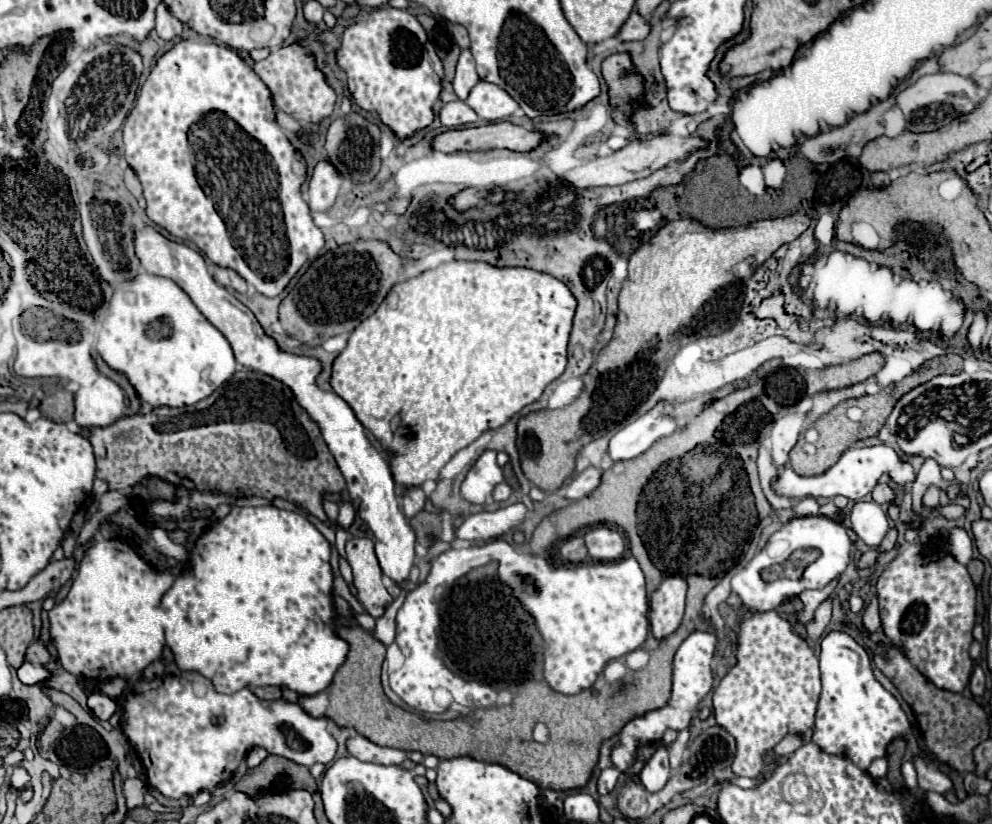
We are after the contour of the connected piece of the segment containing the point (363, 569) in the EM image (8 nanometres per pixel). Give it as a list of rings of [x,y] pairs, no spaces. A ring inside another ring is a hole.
[[[350,538],[346,542],[346,558],[354,572],[356,596],[374,618],[380,618],[394,598],[382,584],[382,568],[374,554],[374,542],[370,538]]]

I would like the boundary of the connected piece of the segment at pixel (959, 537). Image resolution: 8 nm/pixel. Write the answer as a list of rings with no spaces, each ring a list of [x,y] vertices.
[[[952,528],[950,536],[948,536],[948,550],[952,552],[952,556],[956,556],[956,560],[960,564],[968,564],[970,558],[973,557],[973,540],[968,536],[968,532],[964,528]]]

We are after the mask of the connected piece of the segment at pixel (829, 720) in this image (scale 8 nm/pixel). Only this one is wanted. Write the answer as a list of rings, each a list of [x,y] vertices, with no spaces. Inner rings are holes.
[[[830,632],[822,638],[820,672],[822,694],[816,710],[812,742],[828,754],[850,756],[858,768],[866,770],[874,758],[882,758],[886,754],[886,744],[910,730],[910,722],[898,700],[874,678],[870,654],[848,634]]]

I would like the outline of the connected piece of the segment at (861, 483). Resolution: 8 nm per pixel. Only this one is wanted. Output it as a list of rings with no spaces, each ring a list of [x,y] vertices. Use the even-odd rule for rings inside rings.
[[[878,444],[878,446],[866,446],[866,448],[858,448],[852,446],[848,448],[842,458],[824,474],[814,476],[814,478],[806,478],[806,476],[798,476],[790,466],[784,466],[780,472],[780,478],[774,482],[774,490],[778,494],[790,496],[790,498],[836,498],[836,496],[846,496],[848,500],[862,500],[866,494],[870,494],[874,490],[874,486],[878,484],[882,474],[888,474],[891,479],[900,486],[912,484],[916,478],[914,468],[909,462],[902,461],[902,455],[898,456],[894,448],[886,446],[886,444]],[[903,464],[906,464],[903,467]],[[892,468],[896,468],[892,472]],[[895,478],[900,478],[895,480]]]

